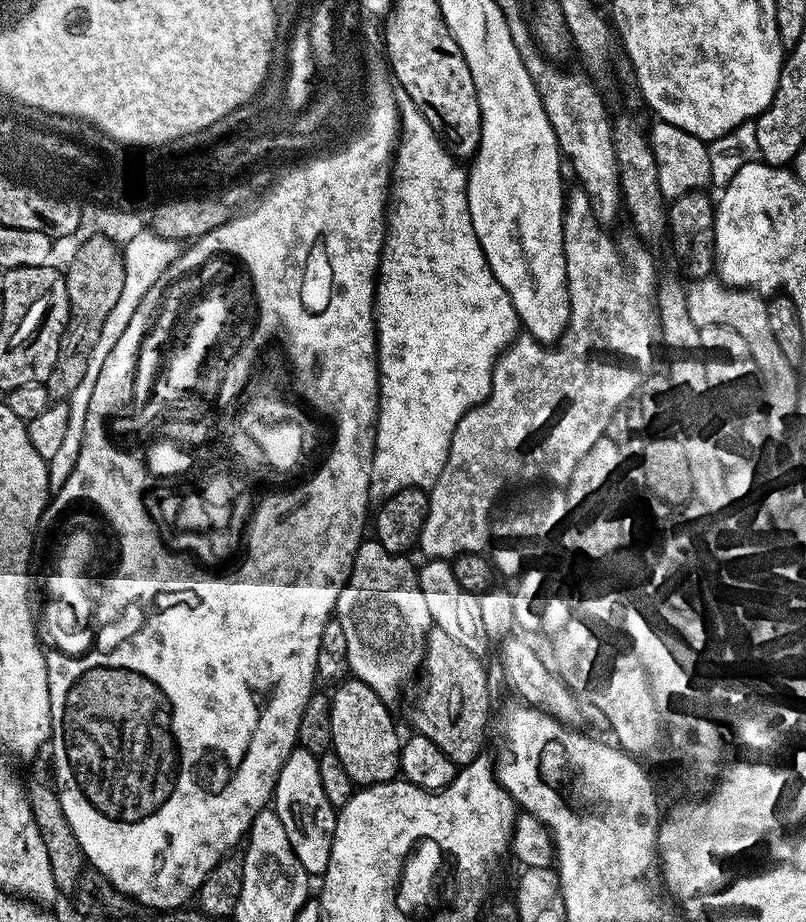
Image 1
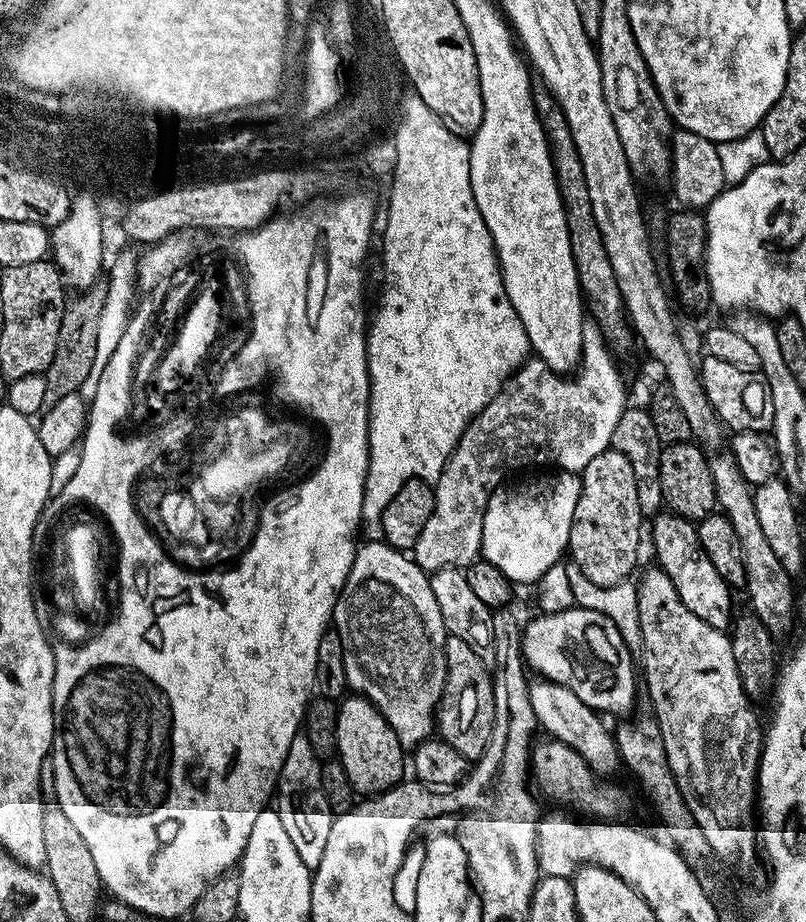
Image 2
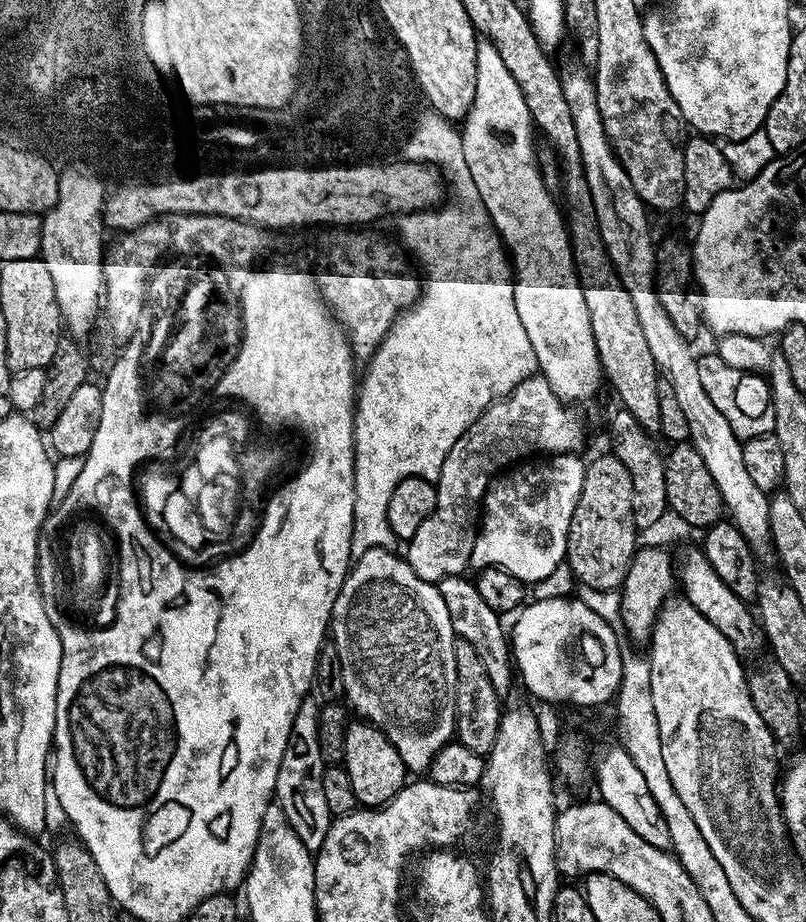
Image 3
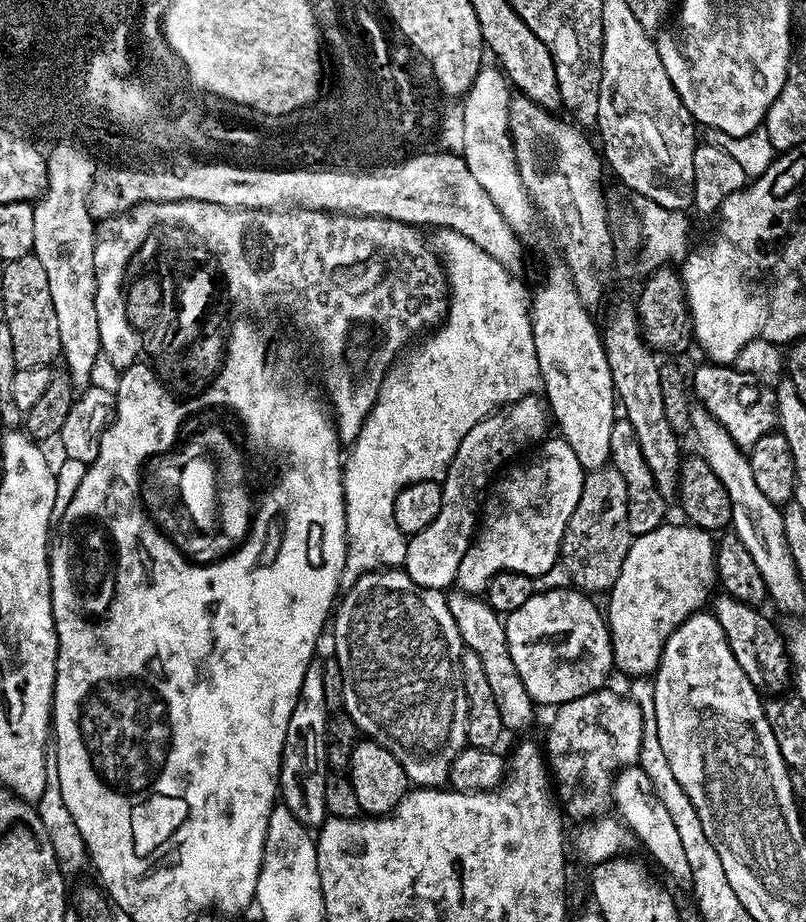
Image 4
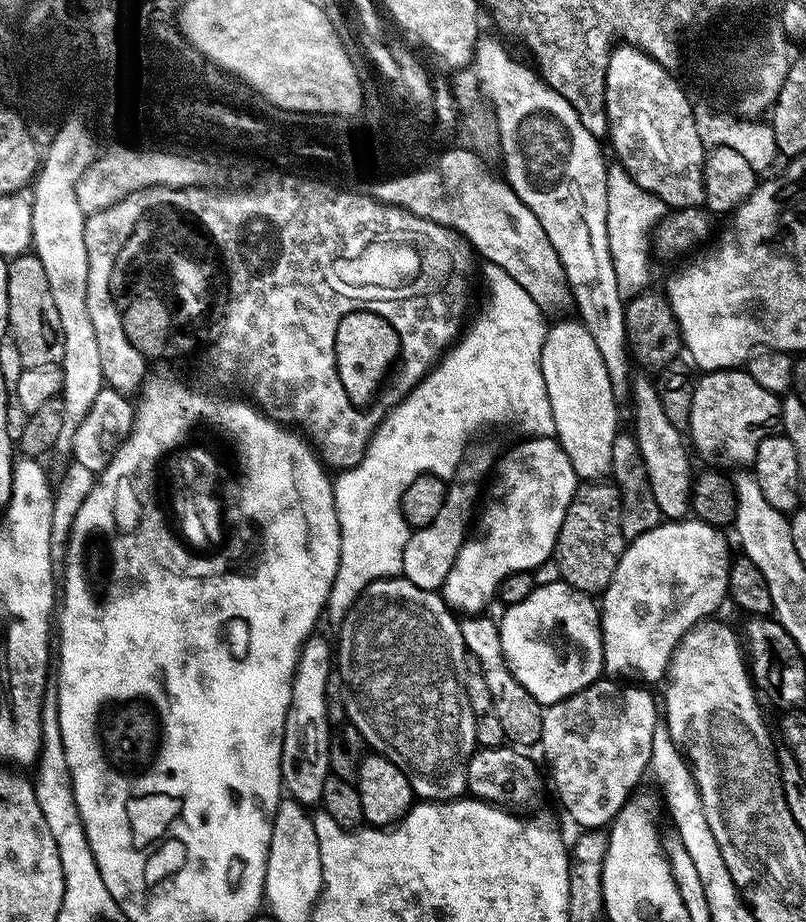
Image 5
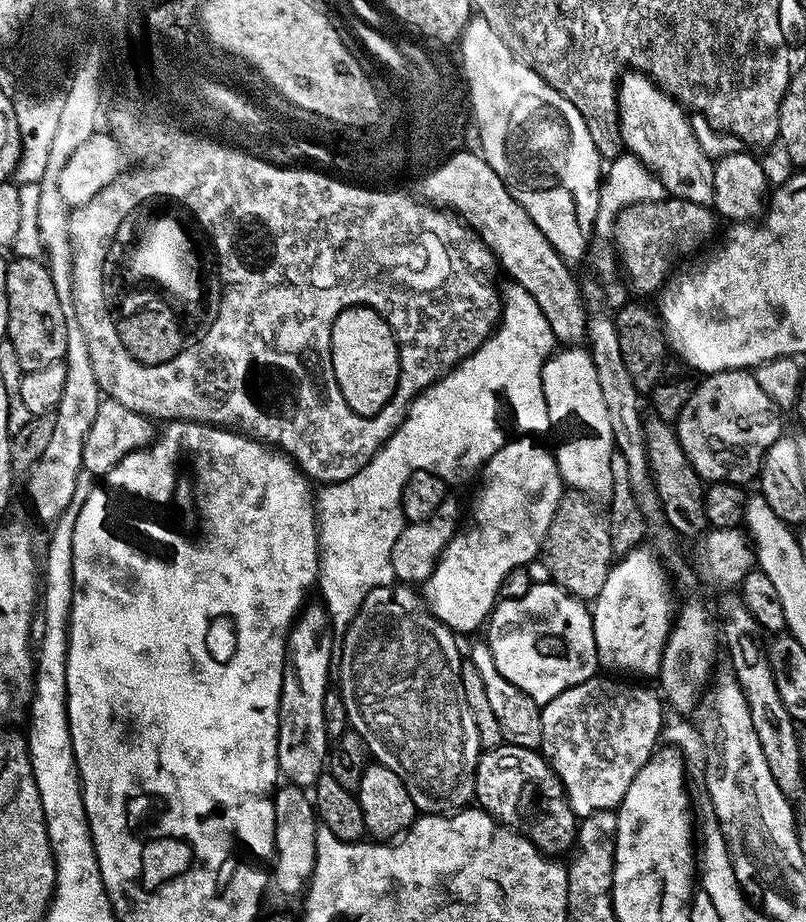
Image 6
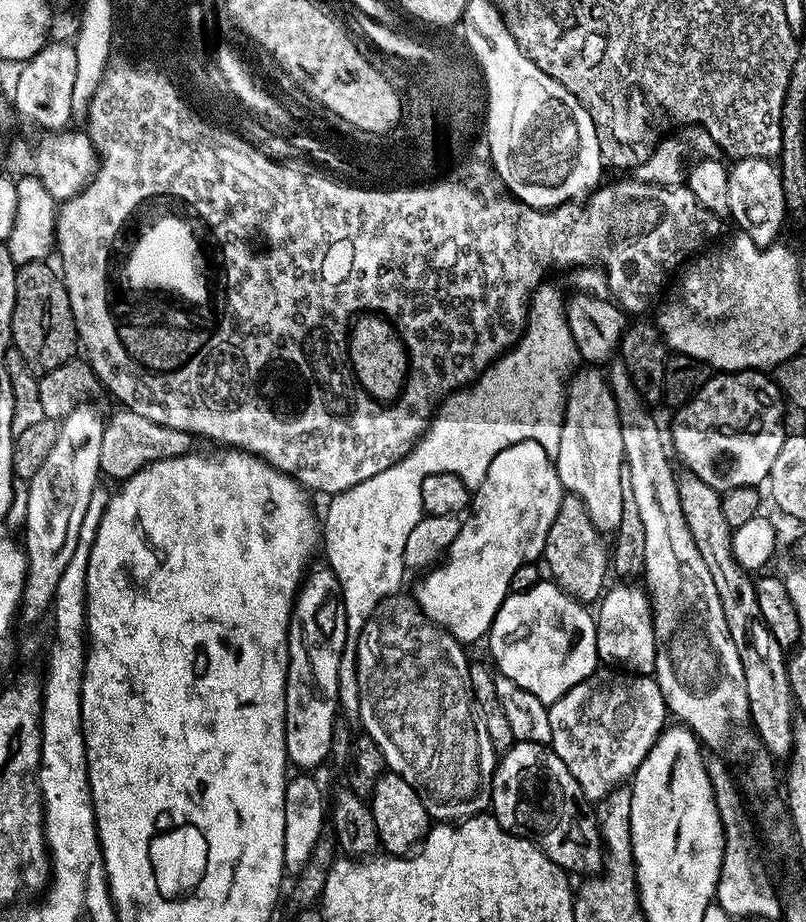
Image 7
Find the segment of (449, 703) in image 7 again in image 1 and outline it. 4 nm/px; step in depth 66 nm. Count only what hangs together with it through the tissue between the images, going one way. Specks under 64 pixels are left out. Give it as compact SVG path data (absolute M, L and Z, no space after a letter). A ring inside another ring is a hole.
M361 543L334 616L346 636L349 673L366 682L385 704L395 705L404 683L423 665L424 646L434 627L414 564L412 568L408 558L386 551L381 544Z

